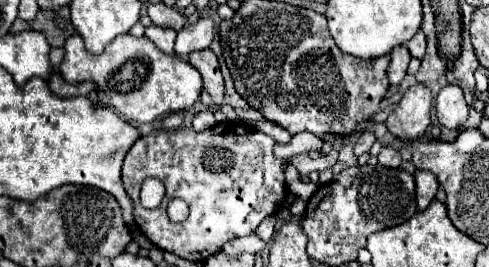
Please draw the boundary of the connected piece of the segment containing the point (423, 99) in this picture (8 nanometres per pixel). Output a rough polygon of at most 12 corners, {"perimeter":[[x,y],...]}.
{"perimeter":[[414,84],[390,112],[386,128],[416,140],[430,126],[432,94]]}

